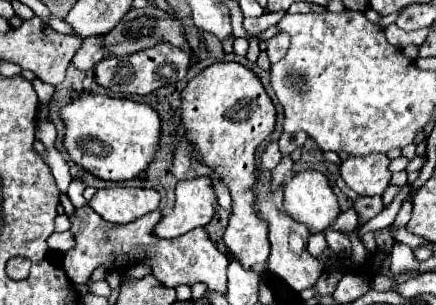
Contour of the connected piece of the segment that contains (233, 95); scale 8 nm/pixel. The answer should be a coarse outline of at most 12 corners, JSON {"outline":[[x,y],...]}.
{"outline":[[216,62],[182,90],[184,136],[232,196],[224,244],[266,270],[254,152],[276,110],[258,76]]}

